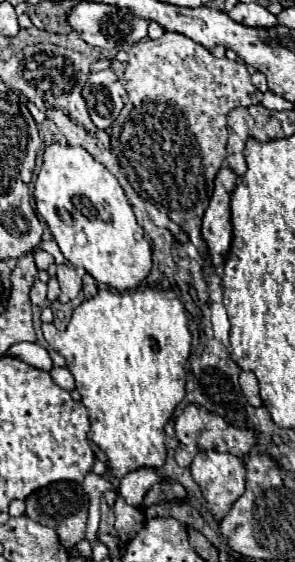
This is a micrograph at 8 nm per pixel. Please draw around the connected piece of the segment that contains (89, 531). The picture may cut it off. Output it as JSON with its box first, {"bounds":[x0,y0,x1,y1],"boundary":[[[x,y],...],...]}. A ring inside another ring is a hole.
{"bounds":[82,473,114,545],"boundary":[[[88,473],[86,479],[82,481],[82,487],[90,499],[90,513],[88,513],[88,527],[86,527],[86,539],[94,545],[96,543],[96,531],[98,531],[98,521],[100,521],[100,497],[104,491],[114,489],[104,477],[96,473]]]}

